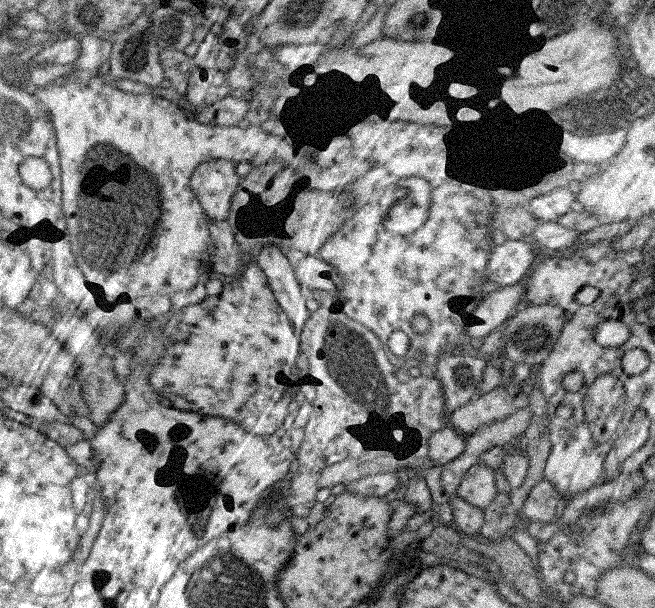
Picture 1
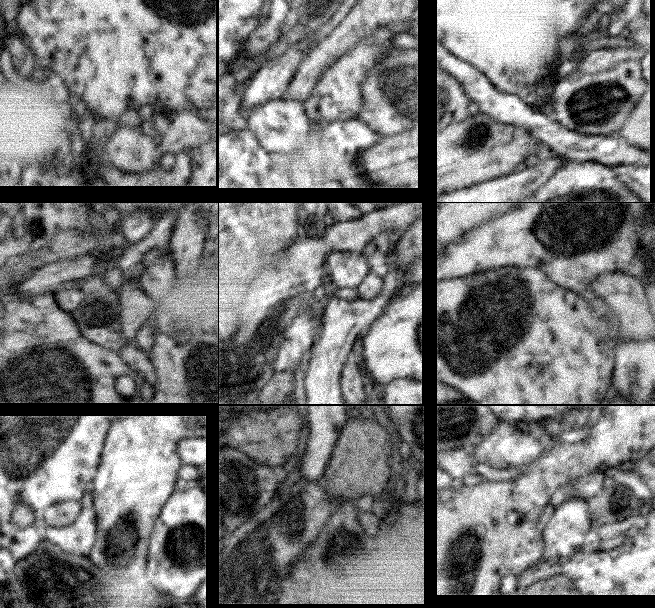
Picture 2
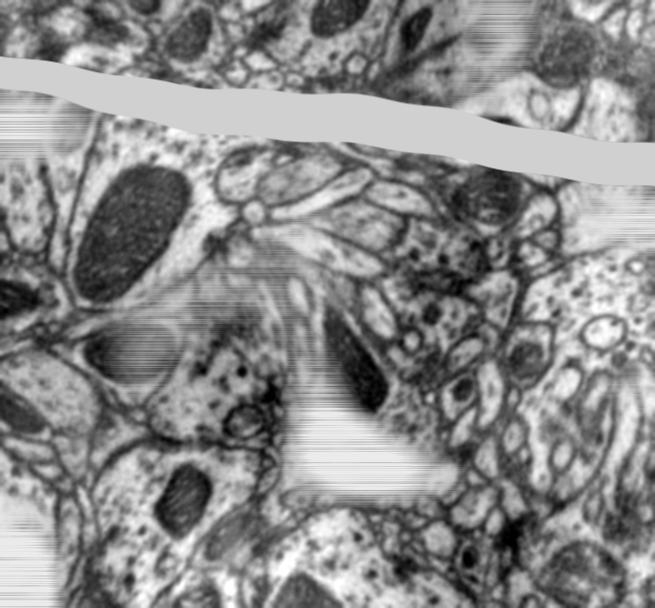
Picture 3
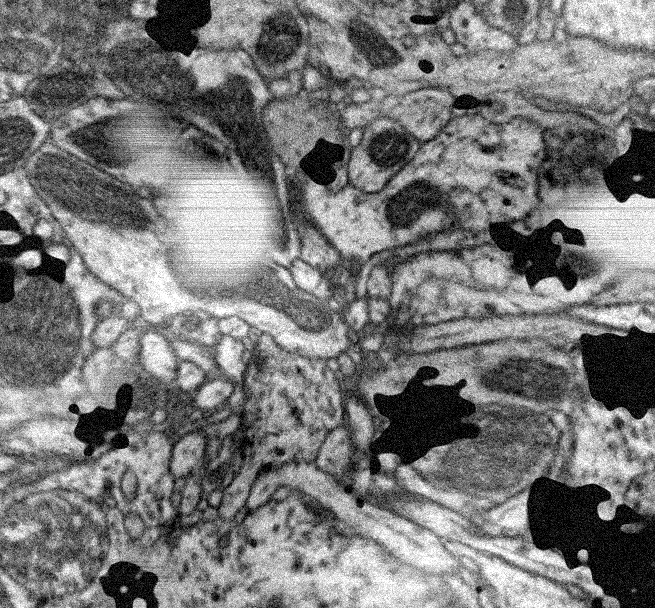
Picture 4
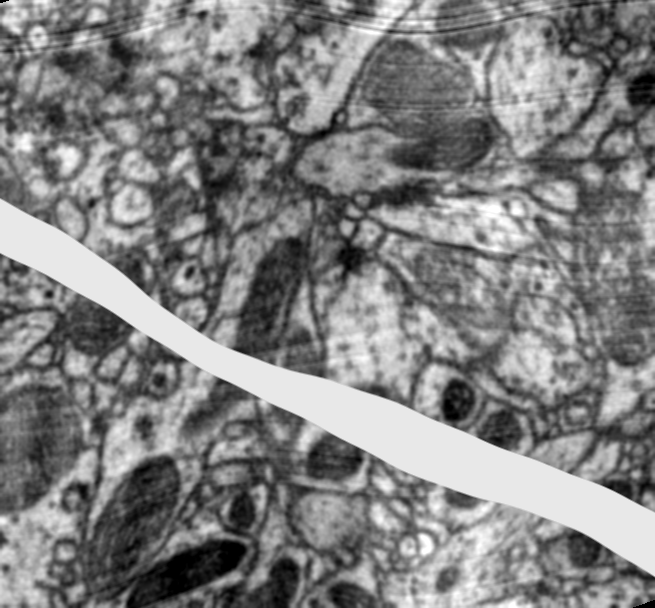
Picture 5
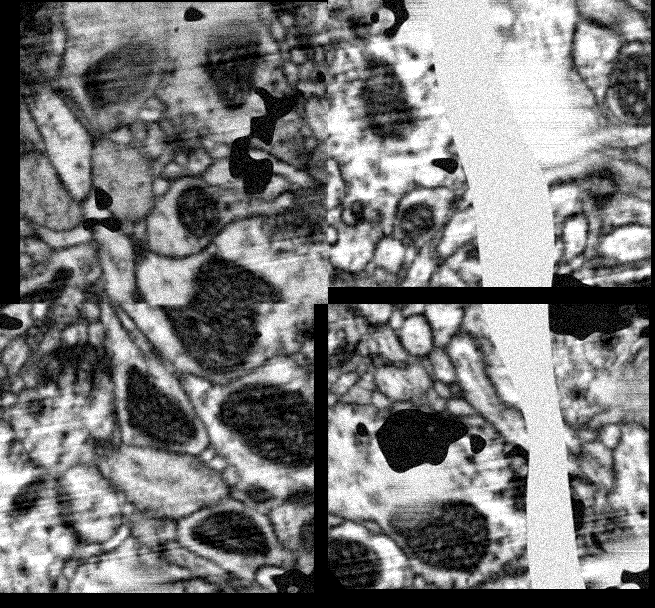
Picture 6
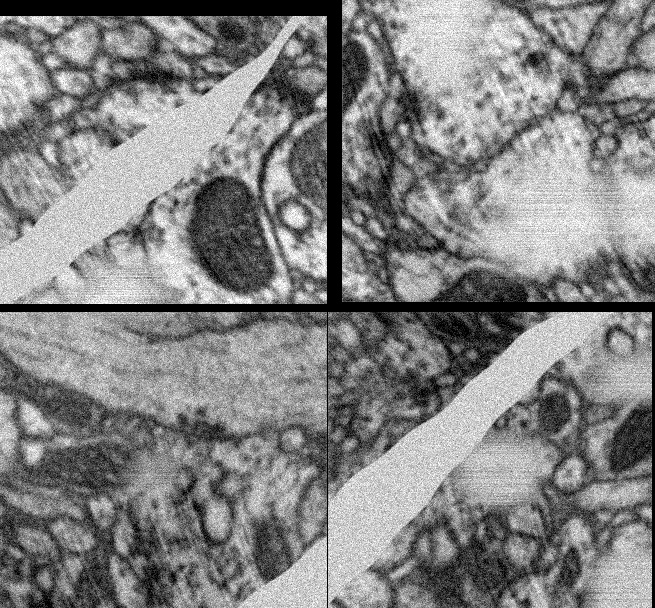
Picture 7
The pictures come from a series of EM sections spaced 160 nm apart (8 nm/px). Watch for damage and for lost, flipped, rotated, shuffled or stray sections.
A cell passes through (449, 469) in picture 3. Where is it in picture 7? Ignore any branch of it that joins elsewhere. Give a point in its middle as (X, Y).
(569, 474)

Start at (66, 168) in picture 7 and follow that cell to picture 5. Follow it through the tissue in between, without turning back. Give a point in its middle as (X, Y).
(446, 398)

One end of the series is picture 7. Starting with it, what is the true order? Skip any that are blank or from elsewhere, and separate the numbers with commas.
7, 1, 3, 6, 2, 4, 5

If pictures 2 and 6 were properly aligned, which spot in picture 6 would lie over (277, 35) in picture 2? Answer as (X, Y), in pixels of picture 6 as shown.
(594, 522)

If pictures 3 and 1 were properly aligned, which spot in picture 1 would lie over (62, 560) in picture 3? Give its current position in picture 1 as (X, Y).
(77, 520)

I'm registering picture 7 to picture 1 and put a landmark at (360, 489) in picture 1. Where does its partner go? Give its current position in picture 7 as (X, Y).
(633, 513)

